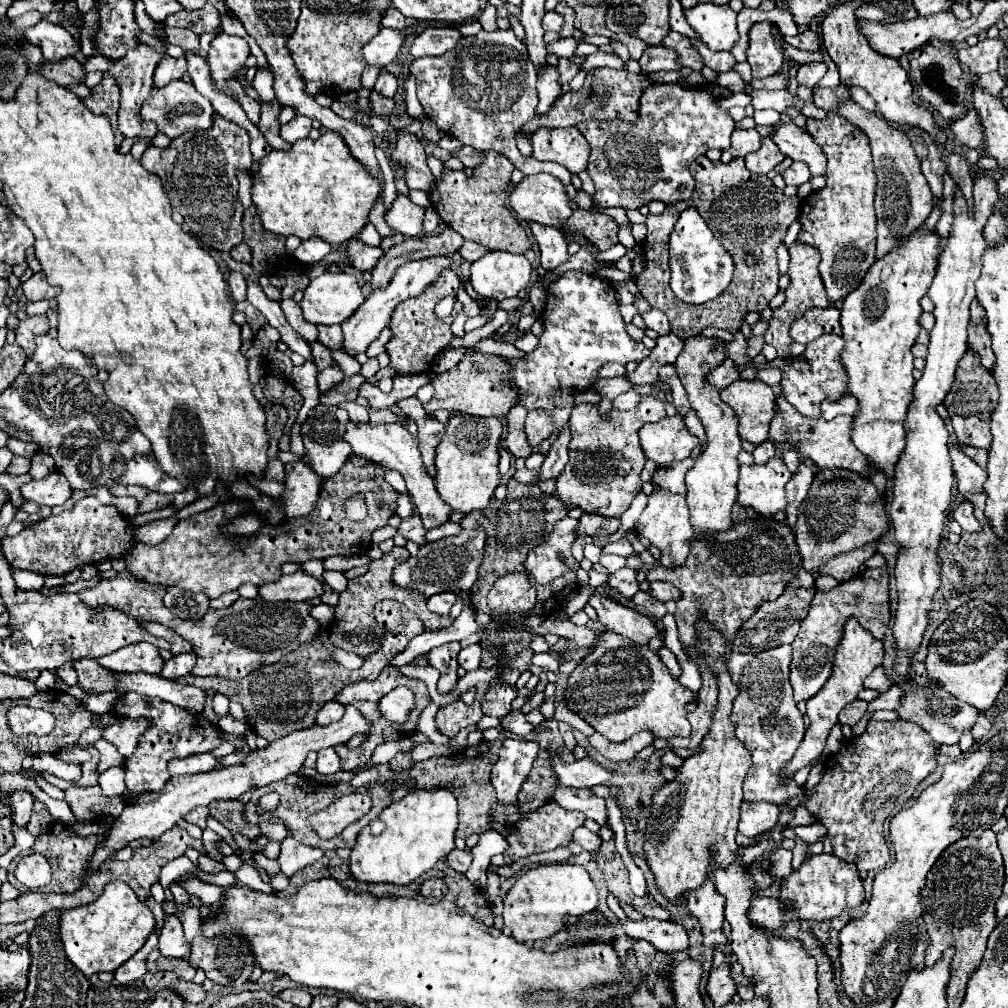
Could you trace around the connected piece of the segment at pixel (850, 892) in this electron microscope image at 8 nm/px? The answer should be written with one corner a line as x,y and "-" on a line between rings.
814,854
802,862
788,878
782,880
780,900
798,912
804,920
830,920
840,916
848,906
858,906
864,900
864,886
854,862
840,860
832,854

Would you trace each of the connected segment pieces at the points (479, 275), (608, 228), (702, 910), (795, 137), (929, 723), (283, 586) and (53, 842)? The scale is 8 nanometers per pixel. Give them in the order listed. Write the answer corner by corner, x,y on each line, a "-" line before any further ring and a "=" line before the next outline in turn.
490,250
470,266
470,282
484,298
514,298
532,282
532,264
522,254
=
578,208
578,210
574,210
574,214
566,222
566,228
586,236
598,250
608,250
612,244
618,242
616,220
610,218
608,214
600,212
598,208
592,208
592,210
=
708,876
708,880
704,880
704,888
696,888
692,892
688,892
686,896
686,906
688,910
700,920
700,928
702,928
702,944
706,946
724,946
726,944
726,936
720,932
722,928
722,922
724,922
724,896
720,896
712,884
712,876
=
776,124
776,132
772,140
778,144
784,156
790,156
792,160
802,160
808,164
812,176
824,176
826,172
826,156
824,150
814,142
808,132
798,128
796,124
=
930,684
924,688
914,686
912,692
908,692
900,698
900,706
896,712
902,720
922,726
936,744
956,744
958,738
962,736
962,732
966,732
974,726
976,716
978,716
978,710
974,706
964,704
962,700
956,700
956,696
952,696
950,692
944,692
944,688
940,688
938,684
=
300,570
290,576
282,576
278,582
260,586
260,596
270,602
276,602
276,600
302,602
302,600
320,598
322,594
324,594
324,582
=
38,800
34,802
32,818
30,818
26,828
36,838
32,850
42,854
42,856
46,856
46,860
52,866
52,880
50,880
48,886
44,886
44,890
48,890
48,892
74,892
74,890
78,890
82,884
86,884
92,878
92,874
94,874
92,856
96,852
96,846
100,846
98,836
80,838
70,828
60,828
60,820
50,818
48,808

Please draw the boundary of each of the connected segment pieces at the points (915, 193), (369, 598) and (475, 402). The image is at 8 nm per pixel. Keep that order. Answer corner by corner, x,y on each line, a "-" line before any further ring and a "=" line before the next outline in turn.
842,100
838,104
840,116
844,116
850,124
856,124
868,138
872,148
872,160
876,168
876,216
878,216
878,244
876,244
876,256
884,256
884,252
890,252
894,246
898,246
900,240
910,236
918,226
924,224
924,220
932,212
932,192
926,182
926,178
920,172
920,160
916,158
910,140
900,132
898,128
890,126
886,120
878,118
874,112
864,110
854,100
=
394,546
388,554
384,554
382,558
378,560
372,560
370,566
368,566
368,572
364,576
358,576
358,578
352,578
348,580
348,588
340,594
340,600
338,600
338,606
336,606
336,620
334,620
334,626
336,628
342,628
344,634
348,634
348,638
352,638
352,652
358,654
360,658
366,658
368,654
376,652
378,650
378,626
374,622
374,606
376,602
380,600
386,600
386,598
392,598
392,600
400,600
400,604
404,604
410,612
414,612
426,628
434,630
434,628
446,628
452,624
450,616
440,616
440,614
434,614
428,610
426,606
426,596
420,596
418,592
412,592
412,588
396,588
396,584
392,584
392,572
396,568
396,564
402,564
404,560
408,560
410,554
406,548
398,548
=
466,350
464,358
448,372
438,374
434,378
436,396
424,404
424,410
430,414
434,410
450,410
470,416
496,416
498,420
506,420
510,408
516,406
516,386
512,384
512,364
504,356
496,354
480,354
474,350

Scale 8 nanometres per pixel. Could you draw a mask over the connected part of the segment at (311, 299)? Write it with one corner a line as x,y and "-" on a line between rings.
324,272
308,284
300,306
308,322
330,326
342,324
364,300
366,296
352,274

